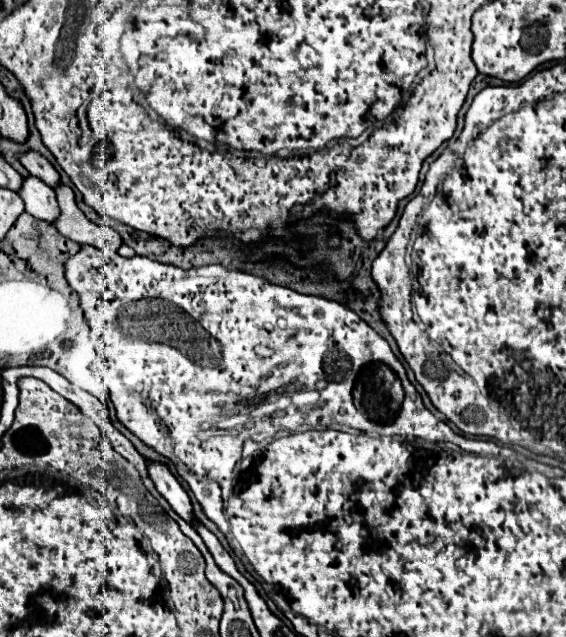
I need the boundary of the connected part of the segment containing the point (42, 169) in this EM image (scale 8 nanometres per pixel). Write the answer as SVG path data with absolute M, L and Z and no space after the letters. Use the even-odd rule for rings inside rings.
M26 152L26 154L20 156L20 162L28 170L30 176L40 178L50 188L58 188L60 176L58 176L58 172L54 170L54 166L44 156L40 156L36 152Z

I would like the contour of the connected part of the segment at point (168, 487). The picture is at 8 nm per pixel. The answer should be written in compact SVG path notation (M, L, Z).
M148 462L148 474L150 474L150 478L154 480L156 488L160 490L160 494L162 494L162 496L168 500L168 504L174 508L174 512L176 512L184 522L188 522L190 526L196 528L198 518L194 516L190 496L188 496L186 490L180 486L180 482L170 474L170 470L168 470L164 464Z

